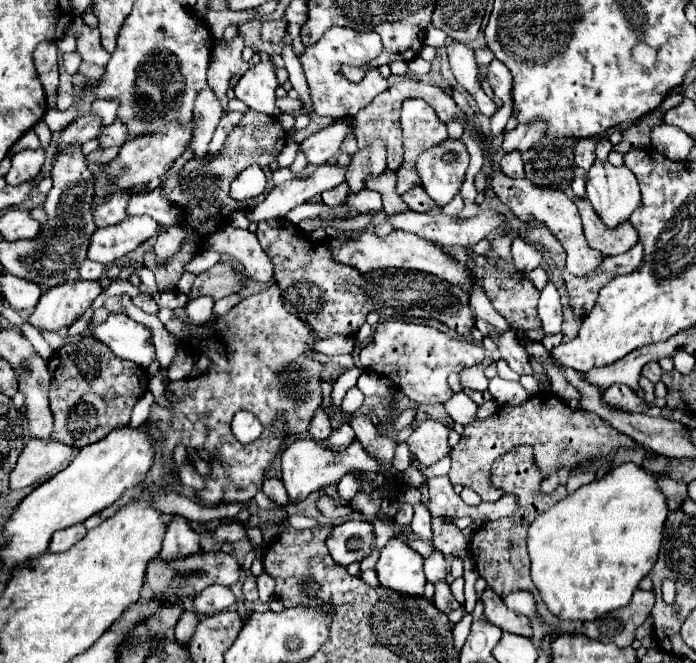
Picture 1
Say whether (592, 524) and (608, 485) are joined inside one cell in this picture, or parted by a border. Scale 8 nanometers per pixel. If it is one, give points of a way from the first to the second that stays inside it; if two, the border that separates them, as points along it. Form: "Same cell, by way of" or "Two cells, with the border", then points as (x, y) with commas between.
Same cell, by way of (593, 505)

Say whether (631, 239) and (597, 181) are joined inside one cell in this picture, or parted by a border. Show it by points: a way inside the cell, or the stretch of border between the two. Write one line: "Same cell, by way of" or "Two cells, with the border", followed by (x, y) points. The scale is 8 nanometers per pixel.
Two cells, with the border (586, 197), (593, 205), (598, 219), (601, 219), (606, 227), (617, 229), (621, 224), (629, 221)

